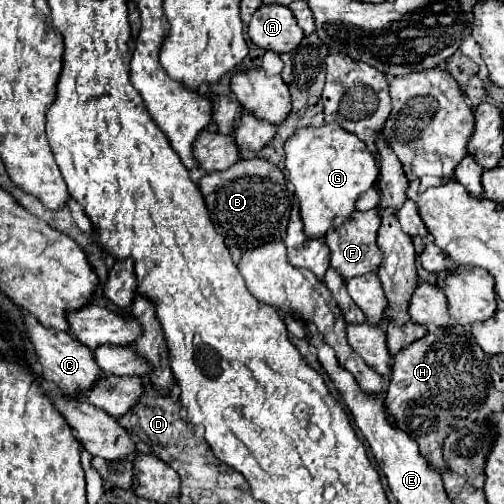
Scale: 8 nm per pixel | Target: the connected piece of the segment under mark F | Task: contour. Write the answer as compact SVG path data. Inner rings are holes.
M367 210L367 212L355 212L349 222L345 222L341 228L331 230L331 234L325 234L325 242L331 250L331 268L335 268L343 278L361 276L367 272L375 272L381 262L381 252L377 248L377 230L381 224L379 210Z

